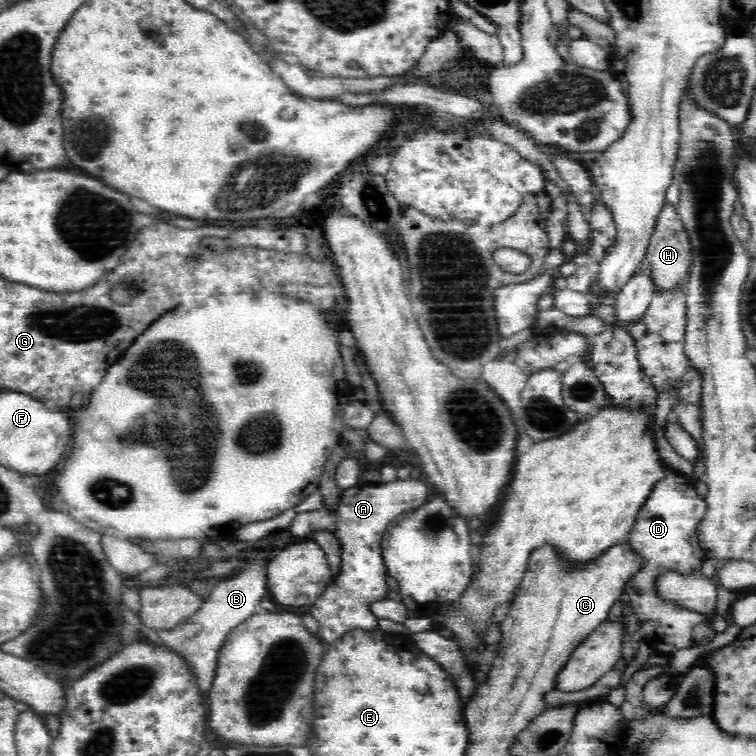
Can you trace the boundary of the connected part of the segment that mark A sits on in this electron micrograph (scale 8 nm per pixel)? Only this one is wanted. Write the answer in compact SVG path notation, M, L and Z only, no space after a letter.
M398 480L392 484L376 486L359 485L343 489L342 497L334 514L327 510L296 513L286 531L296 540L308 539L312 529L324 527L337 536L342 544L340 578L329 582L316 602L310 604L305 612L318 622L318 638L329 644L342 636L348 629L360 627L376 629L378 618L368 612L366 603L388 599L388 572L381 555L380 532L384 532L392 522L408 512L418 510L430 500L429 488L422 480Z

